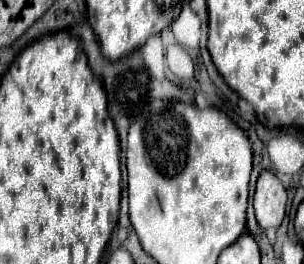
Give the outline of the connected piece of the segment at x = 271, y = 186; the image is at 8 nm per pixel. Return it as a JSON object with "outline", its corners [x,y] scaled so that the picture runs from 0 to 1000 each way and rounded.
{"outline":[[[865,648],[845,678],[832,754],[845,845],[865,867],[918,860],[938,822],[938,777],[944,777],[944,723],[931,693],[911,678],[898,648]]]}

